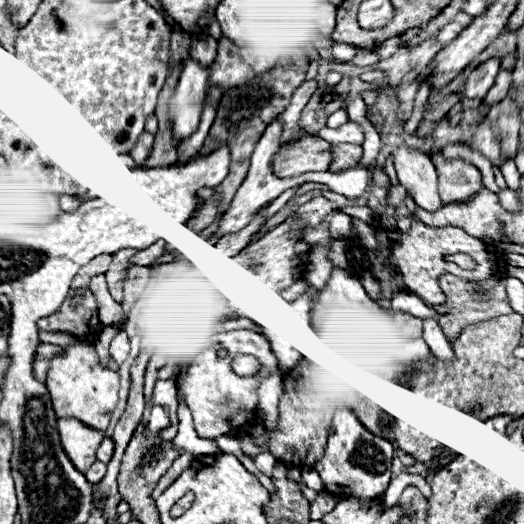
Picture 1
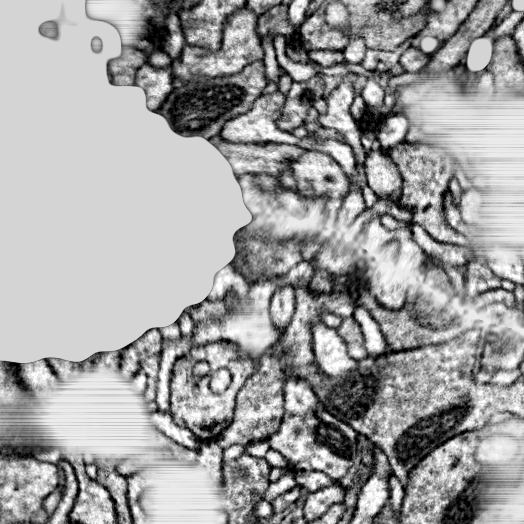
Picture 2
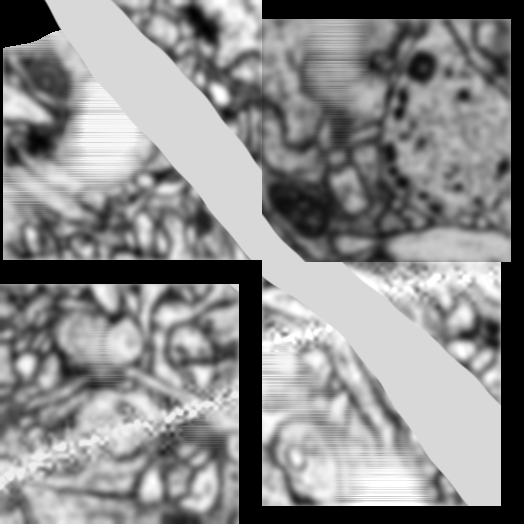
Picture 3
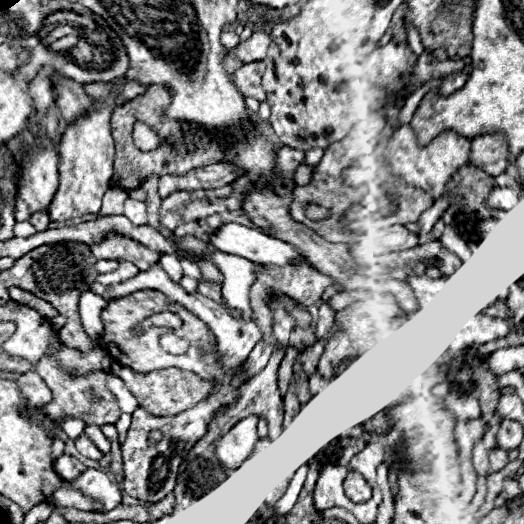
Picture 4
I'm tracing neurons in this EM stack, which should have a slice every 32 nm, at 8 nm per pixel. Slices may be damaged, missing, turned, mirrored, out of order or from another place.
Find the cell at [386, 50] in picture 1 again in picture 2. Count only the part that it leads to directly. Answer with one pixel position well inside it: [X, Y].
[353, 54]

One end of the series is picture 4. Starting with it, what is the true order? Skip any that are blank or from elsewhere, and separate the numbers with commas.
4, 2, 3, 1

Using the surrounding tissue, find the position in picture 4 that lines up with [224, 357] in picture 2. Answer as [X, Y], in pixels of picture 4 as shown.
[200, 337]

